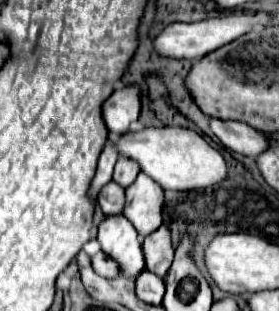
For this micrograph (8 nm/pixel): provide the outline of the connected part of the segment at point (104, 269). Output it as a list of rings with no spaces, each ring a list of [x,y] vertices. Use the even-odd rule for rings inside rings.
[[[98,252],[92,256],[92,268],[102,278],[116,278],[120,276],[120,270],[116,270],[116,262],[110,262],[110,258],[104,256],[104,252]]]

